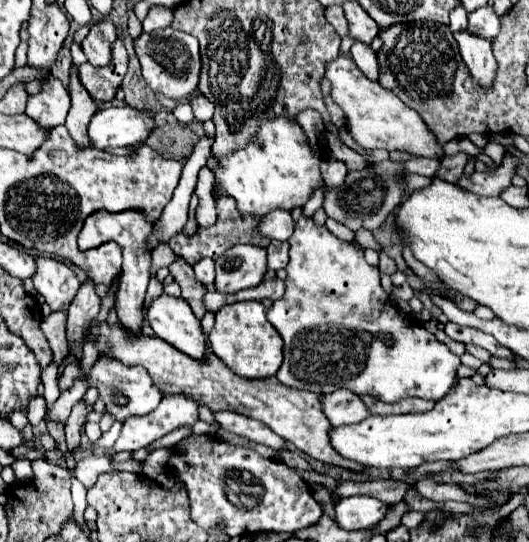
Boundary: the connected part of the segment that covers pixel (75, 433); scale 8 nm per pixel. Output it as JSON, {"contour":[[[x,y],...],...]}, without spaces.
{"contour":[[[80,400],[80,402],[76,404],[76,408],[72,408],[70,418],[66,420],[64,432],[66,432],[66,446],[68,446],[70,452],[76,452],[76,448],[80,446],[80,430],[82,430],[82,426],[84,426],[86,414],[88,414],[90,410],[92,410],[92,408],[84,406],[84,400]]]}

